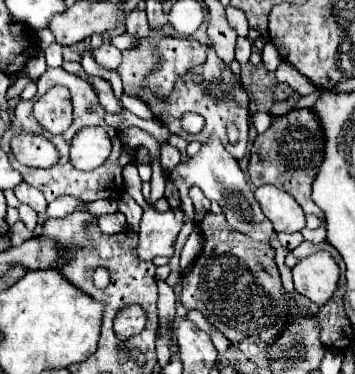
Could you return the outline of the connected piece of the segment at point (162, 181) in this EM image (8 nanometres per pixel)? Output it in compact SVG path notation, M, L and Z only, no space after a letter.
M152 159L151 166L152 166L152 176L150 180L151 184L150 205L153 206L158 199L164 196L166 187L166 178L163 174L163 169L159 160Z

